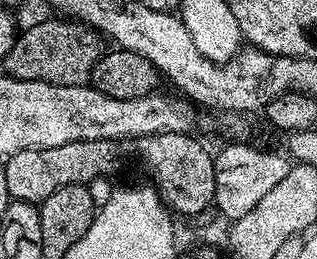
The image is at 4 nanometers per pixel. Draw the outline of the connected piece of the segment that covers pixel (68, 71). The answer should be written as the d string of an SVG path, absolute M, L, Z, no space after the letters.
M56 18L60 20L44 20L41 24L36 24L28 32L28 60L24 60L20 64L20 69L18 69L18 75L21 80L41 80L42 82L50 82L51 84L57 84L58 86L78 86L79 84L88 84L90 77L92 75L92 67L96 64L97 60L100 59L102 55L102 47L96 39L98 39L97 33L95 31L89 30L78 22L69 22L64 18Z

